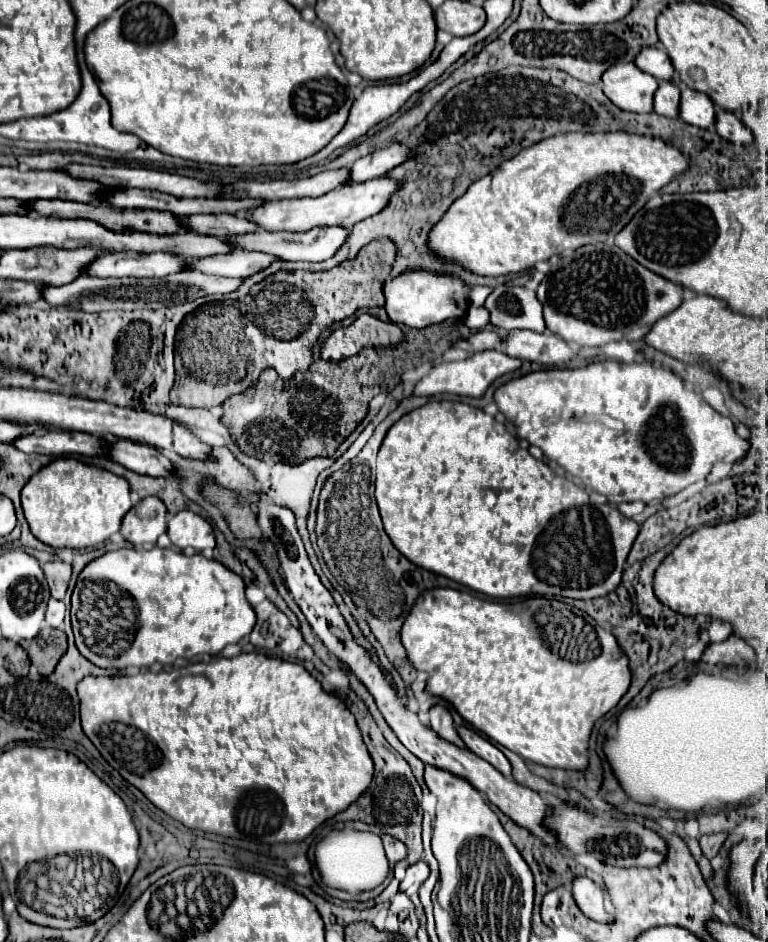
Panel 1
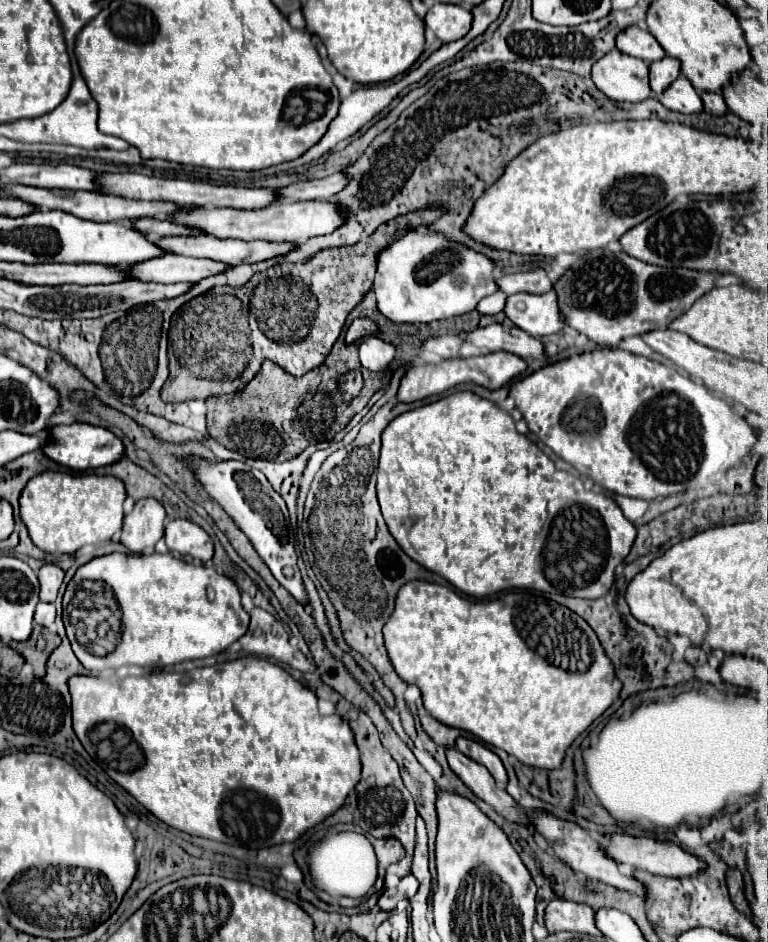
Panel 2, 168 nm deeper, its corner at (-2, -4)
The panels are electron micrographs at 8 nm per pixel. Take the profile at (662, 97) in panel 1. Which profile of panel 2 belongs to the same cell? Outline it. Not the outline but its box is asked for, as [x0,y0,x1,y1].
[649,56,679,92]

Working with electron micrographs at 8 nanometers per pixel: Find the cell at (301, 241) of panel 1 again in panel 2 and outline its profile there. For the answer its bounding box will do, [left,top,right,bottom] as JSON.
[153,236,295,264]

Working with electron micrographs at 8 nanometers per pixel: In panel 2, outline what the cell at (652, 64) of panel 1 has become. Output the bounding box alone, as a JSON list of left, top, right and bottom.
[615,26,665,64]

